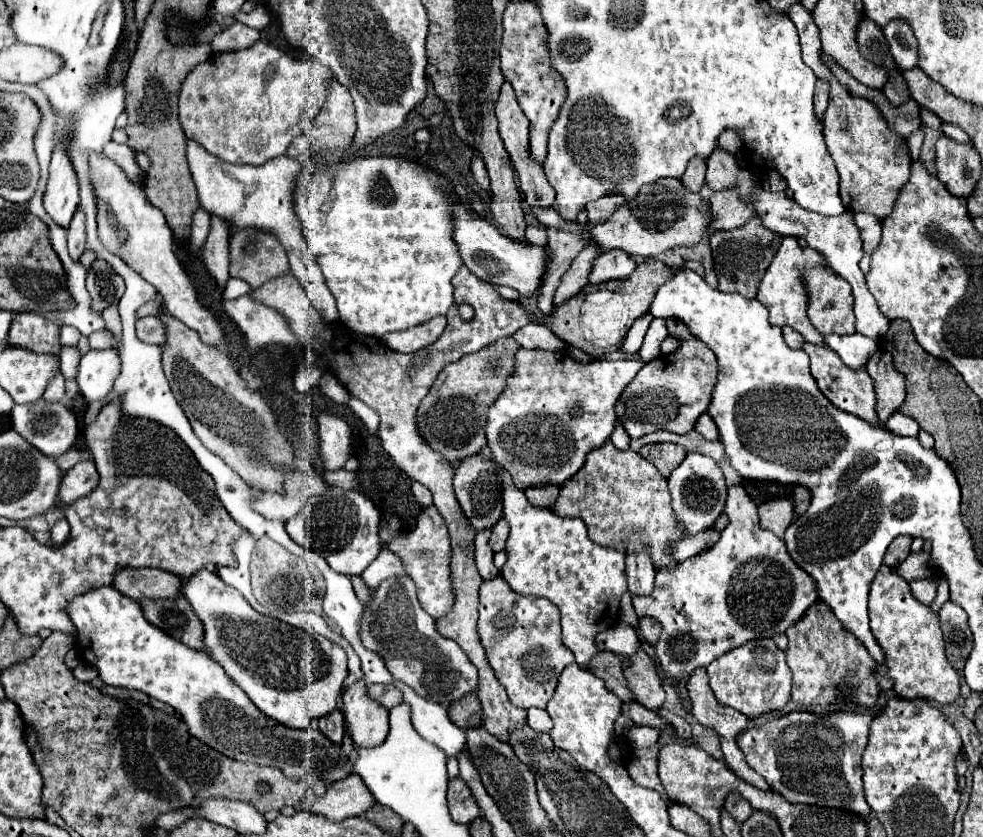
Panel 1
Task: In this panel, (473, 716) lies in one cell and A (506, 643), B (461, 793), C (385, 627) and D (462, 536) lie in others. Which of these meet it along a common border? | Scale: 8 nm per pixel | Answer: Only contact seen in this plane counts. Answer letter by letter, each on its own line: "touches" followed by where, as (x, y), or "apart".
A: apart
B: apart
C: touches (460, 698)
D: touches (481, 706)

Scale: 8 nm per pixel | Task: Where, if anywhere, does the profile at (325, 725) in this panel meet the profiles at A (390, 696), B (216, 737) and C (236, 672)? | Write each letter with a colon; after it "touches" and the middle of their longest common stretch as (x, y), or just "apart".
A: apart
B: touches (326, 735)
C: touches (328, 714)

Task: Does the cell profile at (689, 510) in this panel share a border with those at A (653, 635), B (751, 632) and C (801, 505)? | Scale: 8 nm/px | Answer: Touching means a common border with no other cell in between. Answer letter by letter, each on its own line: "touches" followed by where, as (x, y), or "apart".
A: apart
B: touches (726, 499)
C: apart

